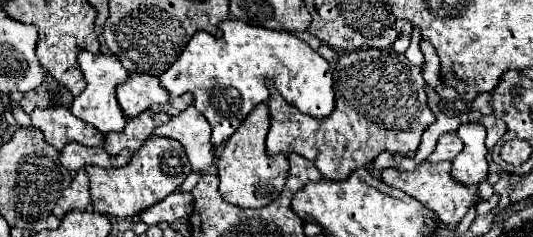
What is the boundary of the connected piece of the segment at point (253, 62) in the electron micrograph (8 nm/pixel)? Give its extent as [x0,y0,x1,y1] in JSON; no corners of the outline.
[159,18,335,146]

